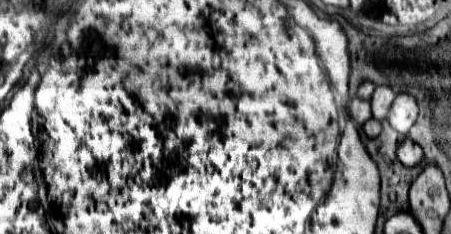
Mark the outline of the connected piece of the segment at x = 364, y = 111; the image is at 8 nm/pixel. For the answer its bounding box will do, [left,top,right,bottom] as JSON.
[349,97,371,127]

